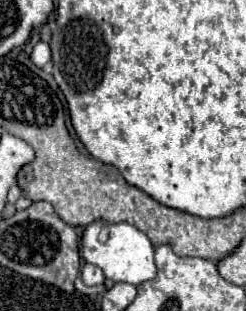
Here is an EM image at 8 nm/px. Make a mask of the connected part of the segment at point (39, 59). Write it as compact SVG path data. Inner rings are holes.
M37 42L33 52L31 52L31 60L35 66L45 66L49 60L51 60L51 48L47 42Z

